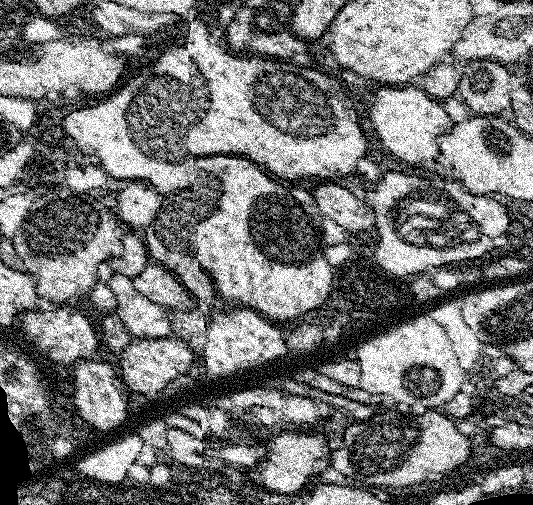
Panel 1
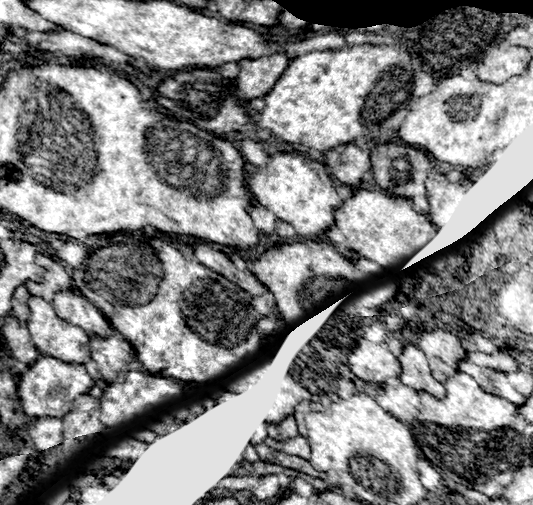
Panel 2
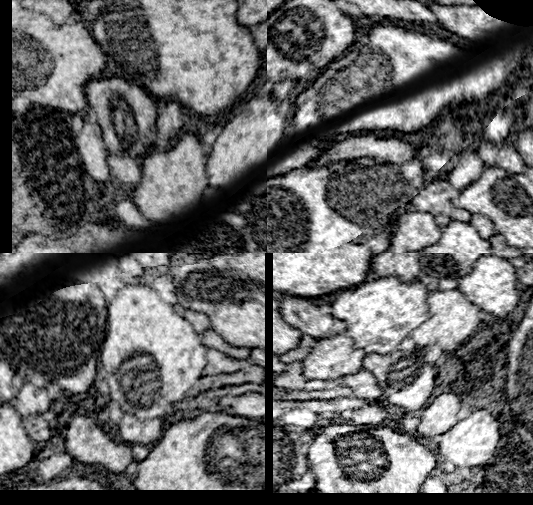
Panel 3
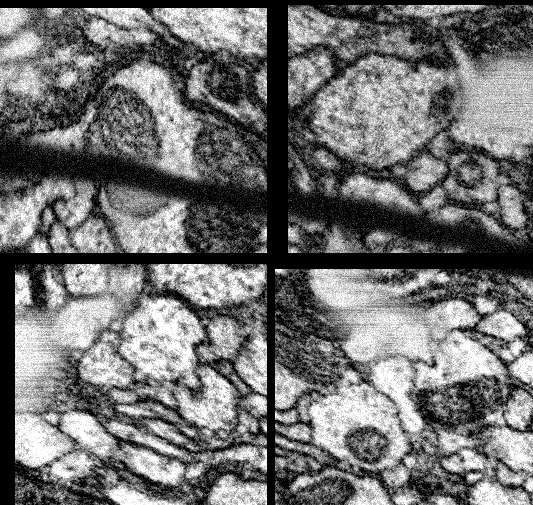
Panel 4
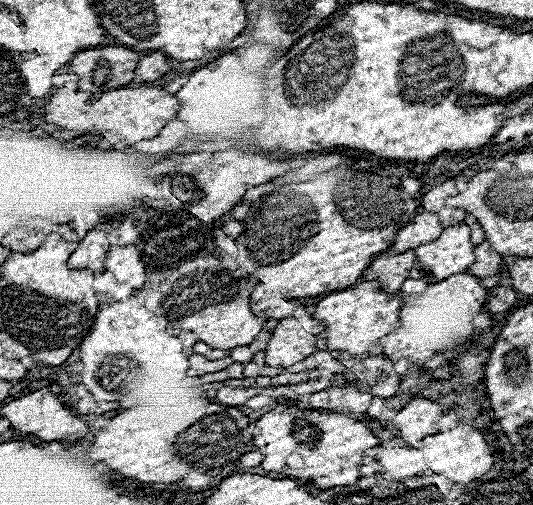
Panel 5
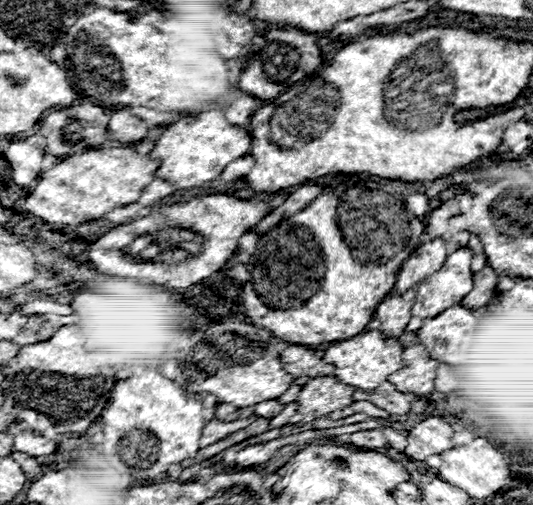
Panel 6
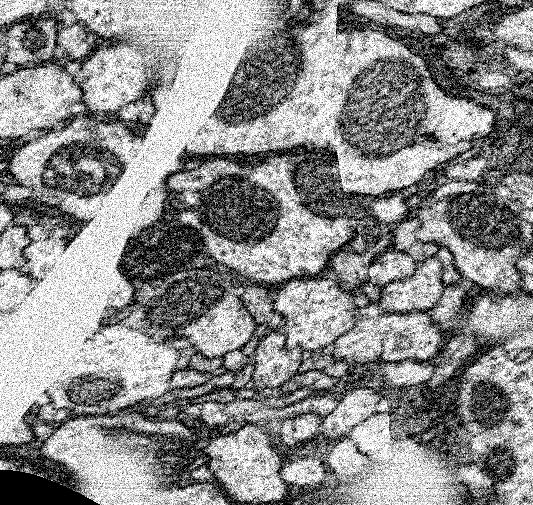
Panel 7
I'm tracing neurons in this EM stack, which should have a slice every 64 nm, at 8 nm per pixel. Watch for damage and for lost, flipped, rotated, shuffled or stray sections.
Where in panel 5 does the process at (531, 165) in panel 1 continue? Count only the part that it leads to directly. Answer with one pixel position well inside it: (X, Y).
(127, 114)

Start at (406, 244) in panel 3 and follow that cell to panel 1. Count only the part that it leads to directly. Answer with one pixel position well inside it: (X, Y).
(157, 284)

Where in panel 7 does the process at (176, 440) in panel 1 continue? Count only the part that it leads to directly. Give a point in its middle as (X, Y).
(293, 431)

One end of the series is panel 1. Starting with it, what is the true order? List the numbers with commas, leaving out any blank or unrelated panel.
1, 4, 7, 2, 6, 5, 3

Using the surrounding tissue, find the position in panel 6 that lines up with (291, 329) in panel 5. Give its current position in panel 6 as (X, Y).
(328, 382)

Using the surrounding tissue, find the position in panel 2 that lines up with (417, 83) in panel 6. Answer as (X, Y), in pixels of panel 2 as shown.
(51, 126)

